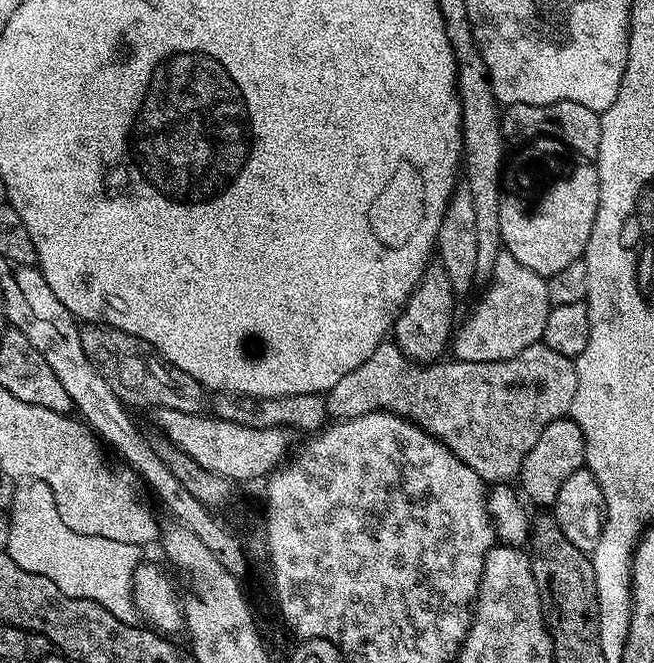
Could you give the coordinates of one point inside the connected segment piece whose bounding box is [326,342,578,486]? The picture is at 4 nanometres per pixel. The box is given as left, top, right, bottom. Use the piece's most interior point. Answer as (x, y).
(489, 414)

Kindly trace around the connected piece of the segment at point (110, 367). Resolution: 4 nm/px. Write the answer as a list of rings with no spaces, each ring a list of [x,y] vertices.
[[[89,323],[81,327],[80,337],[82,350],[86,350],[90,366],[94,366],[94,370],[98,370],[102,378],[106,378],[110,390],[114,390],[114,394],[124,401],[129,409],[165,408],[197,414],[205,411],[206,389],[197,380],[190,378],[190,374],[178,370],[178,366],[174,366],[168,360],[163,360],[156,353],[156,349],[142,342],[142,338],[134,338],[134,334],[126,334],[105,324]]]

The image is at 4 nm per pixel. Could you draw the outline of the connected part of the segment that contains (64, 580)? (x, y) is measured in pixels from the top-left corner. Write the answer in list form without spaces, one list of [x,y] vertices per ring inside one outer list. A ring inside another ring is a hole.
[[[24,482],[17,488],[20,489],[12,496],[12,521],[8,524],[8,541],[6,541],[10,558],[14,558],[16,565],[30,574],[50,578],[50,582],[54,582],[54,586],[58,586],[58,590],[62,590],[62,594],[70,598],[86,598],[90,602],[98,602],[98,606],[110,610],[114,618],[135,621],[138,613],[136,601],[132,599],[132,583],[136,568],[142,563],[141,549],[135,544],[113,542],[111,538],[87,536],[70,530],[70,526],[62,522],[56,509],[54,494],[45,484]]]

